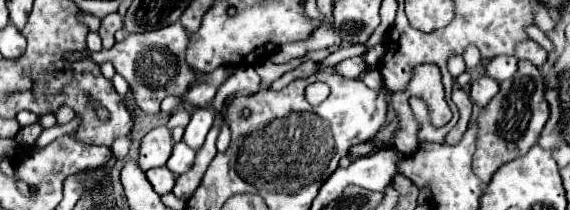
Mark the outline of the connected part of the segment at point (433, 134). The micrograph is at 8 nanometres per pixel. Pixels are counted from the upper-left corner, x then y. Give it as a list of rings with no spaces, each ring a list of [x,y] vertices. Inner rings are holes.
[[[447,99],[447,103],[451,105],[453,119],[451,119],[445,127],[441,127],[441,129],[435,129],[433,125],[419,125],[419,133],[417,133],[419,143],[441,143],[441,141],[445,139],[445,135],[451,131],[451,127],[457,123],[457,119],[459,119],[459,111],[457,111],[457,107],[455,107],[455,103],[453,103],[451,99]]]

